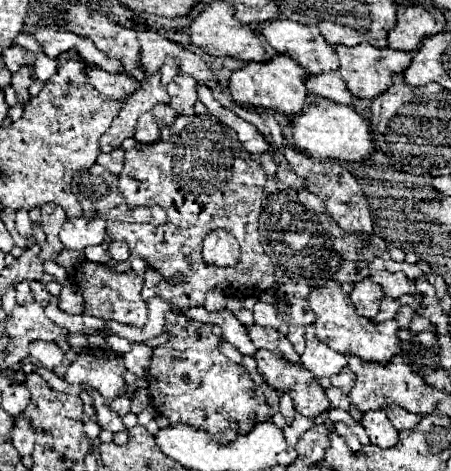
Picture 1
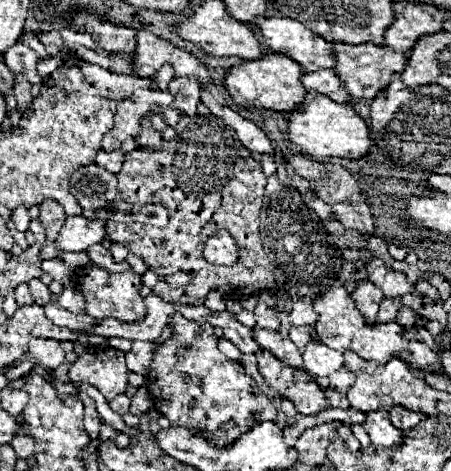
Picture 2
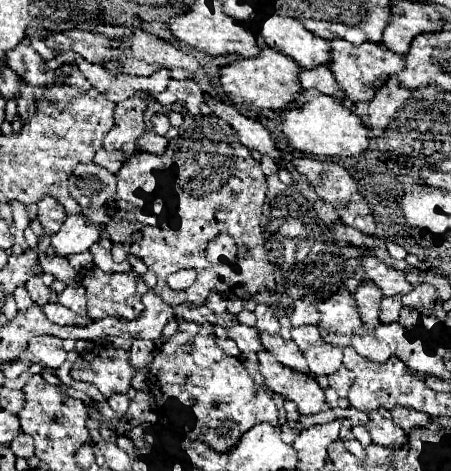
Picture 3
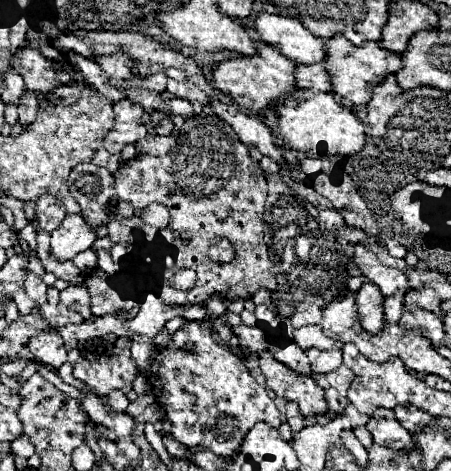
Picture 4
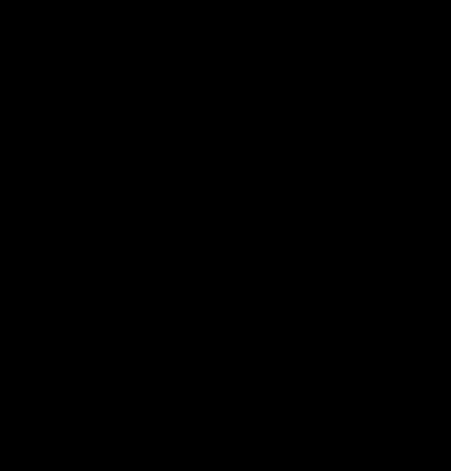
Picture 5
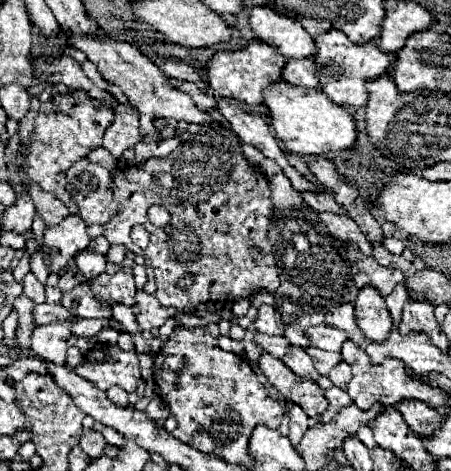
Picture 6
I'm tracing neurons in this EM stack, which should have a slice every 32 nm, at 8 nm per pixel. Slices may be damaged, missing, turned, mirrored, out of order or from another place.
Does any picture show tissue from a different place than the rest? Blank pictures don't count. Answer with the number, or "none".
none

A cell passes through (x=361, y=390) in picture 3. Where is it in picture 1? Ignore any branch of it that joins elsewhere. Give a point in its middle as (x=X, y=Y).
(x=376, y=386)

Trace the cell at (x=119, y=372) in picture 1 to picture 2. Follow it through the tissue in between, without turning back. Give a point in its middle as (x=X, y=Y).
(x=110, y=376)

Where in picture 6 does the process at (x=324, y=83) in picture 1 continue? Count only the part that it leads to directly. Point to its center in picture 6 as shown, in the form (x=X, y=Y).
(x=303, y=73)

